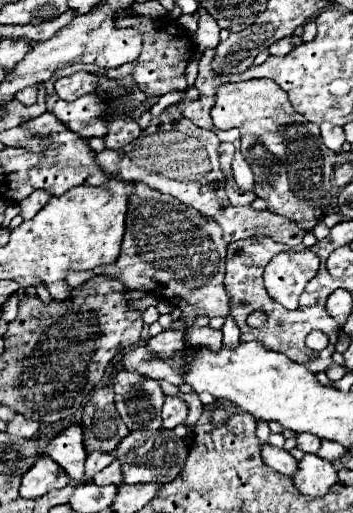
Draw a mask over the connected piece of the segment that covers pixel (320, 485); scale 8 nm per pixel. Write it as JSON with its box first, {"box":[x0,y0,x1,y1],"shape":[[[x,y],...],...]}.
{"box":[293,454,337,496],"shape":[[[305,454],[299,460],[297,476],[293,476],[293,484],[301,494],[307,496],[325,496],[329,488],[337,482],[337,472],[331,462],[321,460],[315,454]]]}

